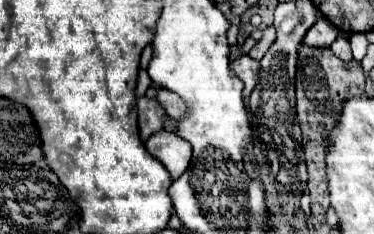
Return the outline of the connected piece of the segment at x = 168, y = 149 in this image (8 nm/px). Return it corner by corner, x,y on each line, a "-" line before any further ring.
163,130
159,134
153,134
145,142
145,146
149,154
155,156
167,168
173,180
179,178
191,162
191,144
173,132

